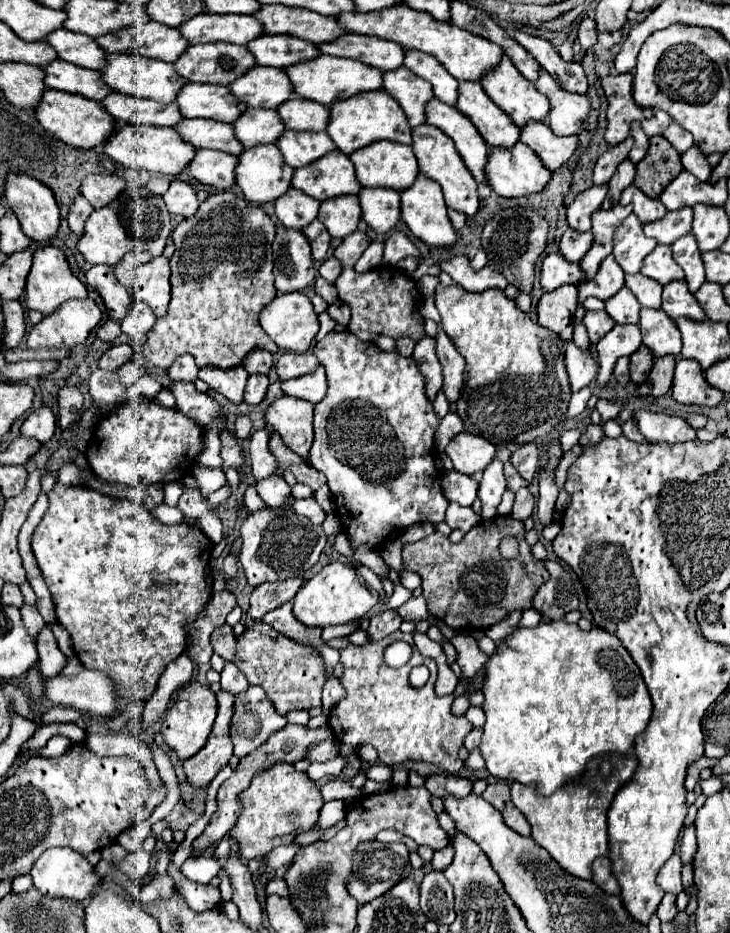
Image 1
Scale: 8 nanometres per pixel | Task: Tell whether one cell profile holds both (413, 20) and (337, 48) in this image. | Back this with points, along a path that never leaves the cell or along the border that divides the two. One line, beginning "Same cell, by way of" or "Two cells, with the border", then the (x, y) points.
Two cells, with the border (347, 32), (379, 37), (380, 39), (386, 41), (393, 41), (394, 43), (398, 43), (399, 46), (402, 46), (406, 50)

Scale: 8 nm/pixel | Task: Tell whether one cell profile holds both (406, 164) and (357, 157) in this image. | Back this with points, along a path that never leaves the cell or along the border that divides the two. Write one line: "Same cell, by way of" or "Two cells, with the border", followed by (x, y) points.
Same cell, by way of (388, 150)

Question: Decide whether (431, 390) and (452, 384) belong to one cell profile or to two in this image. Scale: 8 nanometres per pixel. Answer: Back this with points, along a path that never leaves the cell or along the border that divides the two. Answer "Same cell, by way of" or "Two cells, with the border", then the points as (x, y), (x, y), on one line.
Two cells, with the border (435, 339), (435, 350), (439, 362), (442, 366), (443, 383), (441, 390)

